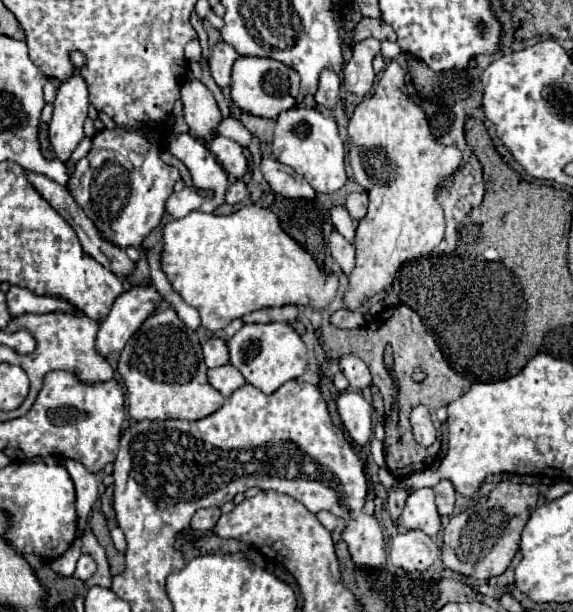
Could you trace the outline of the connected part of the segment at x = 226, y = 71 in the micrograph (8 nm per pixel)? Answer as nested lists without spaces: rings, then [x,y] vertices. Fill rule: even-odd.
[[[219,41],[213,47],[211,59],[209,59],[209,69],[211,69],[211,75],[213,75],[213,79],[215,79],[215,83],[219,87],[229,87],[229,83],[231,83],[231,67],[237,61],[237,57],[239,57],[237,51],[231,45],[223,43],[223,41]]]

